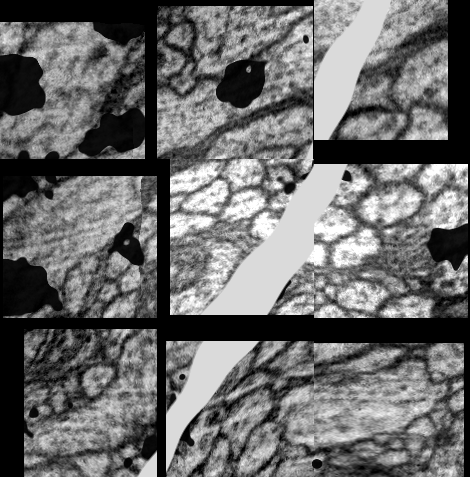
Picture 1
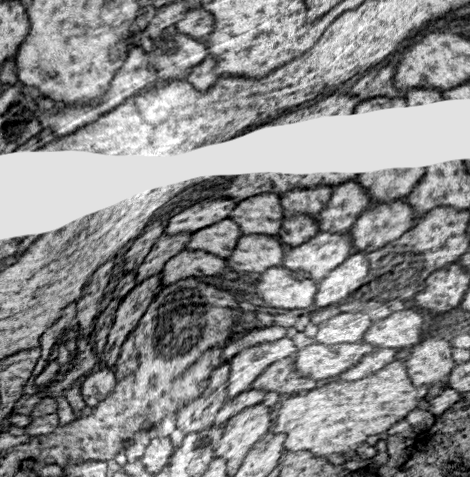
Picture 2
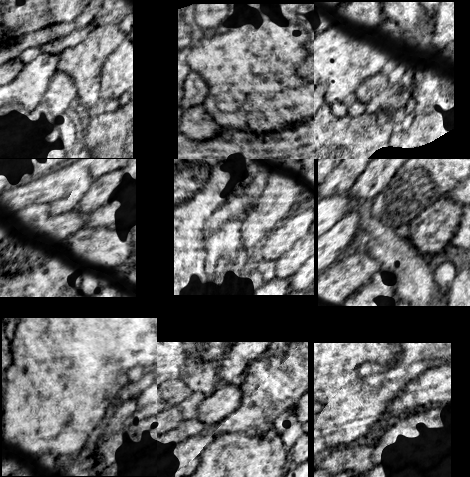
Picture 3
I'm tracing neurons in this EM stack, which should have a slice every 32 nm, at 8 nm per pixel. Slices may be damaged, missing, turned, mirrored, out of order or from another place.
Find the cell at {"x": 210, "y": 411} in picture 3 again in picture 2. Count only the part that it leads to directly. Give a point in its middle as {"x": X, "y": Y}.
{"x": 100, "y": 385}

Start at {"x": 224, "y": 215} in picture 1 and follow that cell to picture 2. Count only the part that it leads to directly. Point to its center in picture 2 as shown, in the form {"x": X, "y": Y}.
{"x": 254, "y": 253}

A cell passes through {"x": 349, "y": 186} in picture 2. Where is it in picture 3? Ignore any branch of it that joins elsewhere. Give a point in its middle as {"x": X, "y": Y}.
{"x": 352, "y": 167}

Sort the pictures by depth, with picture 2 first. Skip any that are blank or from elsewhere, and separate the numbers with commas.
2, 1, 3

